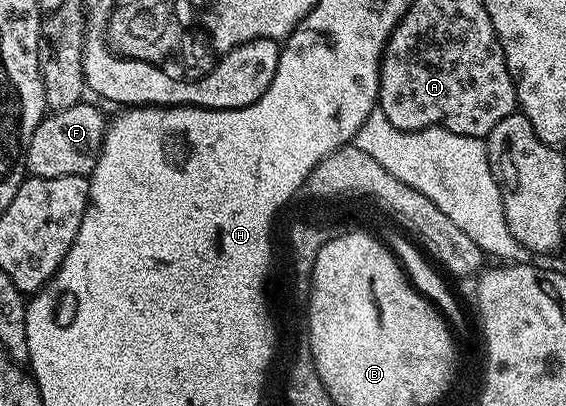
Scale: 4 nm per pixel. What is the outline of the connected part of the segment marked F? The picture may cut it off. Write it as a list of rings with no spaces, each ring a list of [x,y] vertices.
[[[81,102],[60,111],[45,115],[28,145],[26,170],[33,178],[53,178],[54,176],[91,175],[100,149],[104,143],[106,118],[92,104]]]

